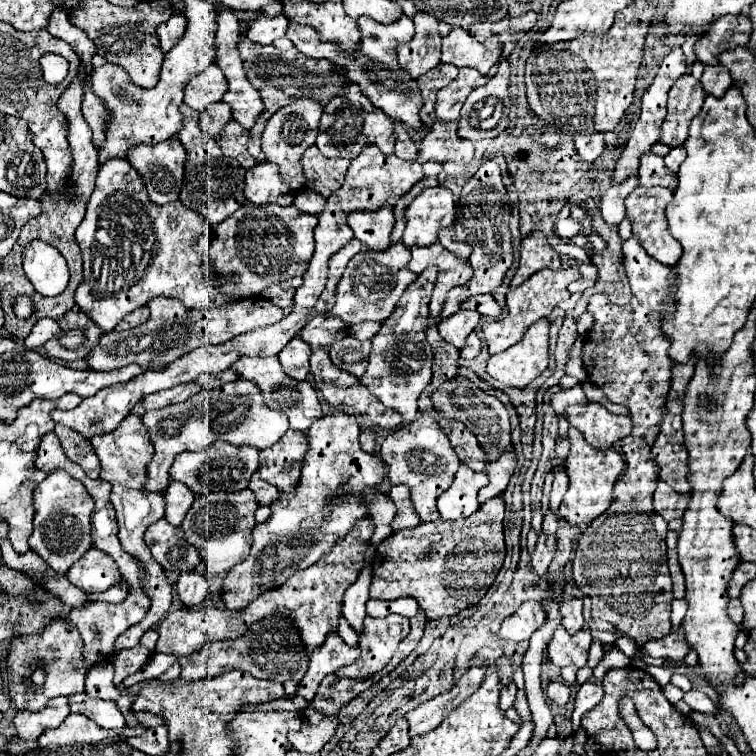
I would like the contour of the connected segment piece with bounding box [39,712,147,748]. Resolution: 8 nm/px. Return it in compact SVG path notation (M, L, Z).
M71 712L59 728L45 730L39 736L39 746L47 748L49 746L96 744L105 738L139 736L145 730L147 730L145 724L125 726L125 728L116 730L105 730L93 722L93 720L89 720L87 716Z

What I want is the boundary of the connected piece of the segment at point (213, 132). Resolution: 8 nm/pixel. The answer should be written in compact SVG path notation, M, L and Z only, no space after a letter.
M217 102L213 104L209 110L201 112L201 130L205 134L209 134L213 140L219 140L221 134L221 126L225 122L231 120L231 112L229 112L229 104L225 102Z

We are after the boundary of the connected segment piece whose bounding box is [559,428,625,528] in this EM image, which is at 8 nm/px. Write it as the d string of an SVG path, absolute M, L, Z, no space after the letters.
M569 428L569 442L571 442L571 450L565 460L569 490L563 496L563 502L559 506L559 516L569 520L571 524L579 524L581 528L585 528L611 506L613 484L621 476L625 462L623 462L623 454L619 454L615 448L607 448L607 450L593 448L577 428Z

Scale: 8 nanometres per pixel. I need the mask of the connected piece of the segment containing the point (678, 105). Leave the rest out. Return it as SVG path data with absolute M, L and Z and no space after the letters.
M683 74L669 90L667 116L661 126L661 142L667 146L681 146L677 136L687 136L689 122L699 114L705 100L705 90L693 74Z

